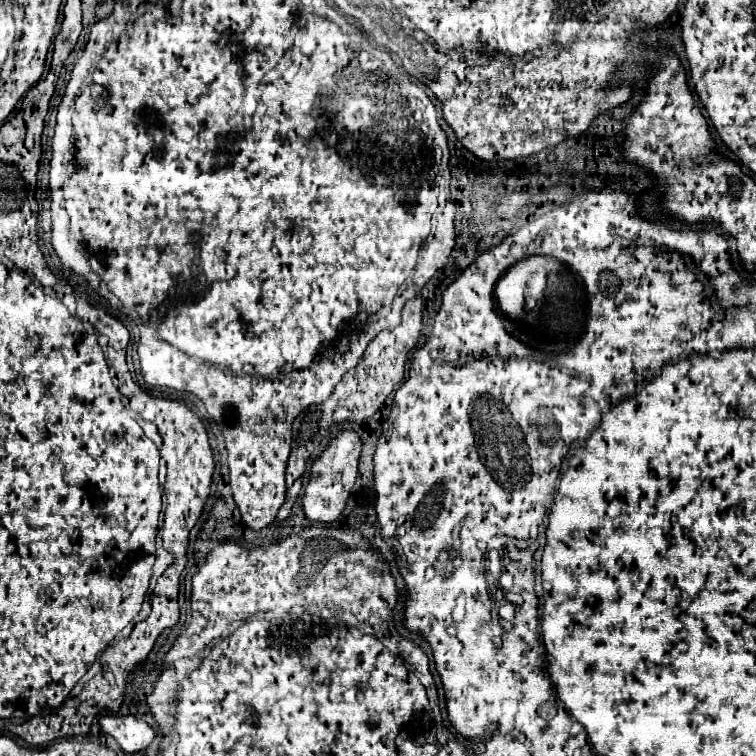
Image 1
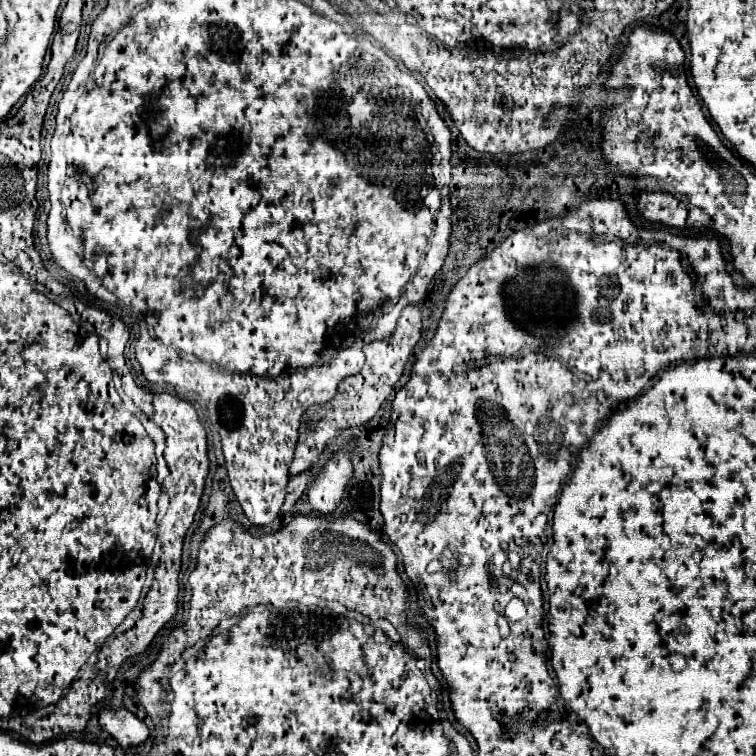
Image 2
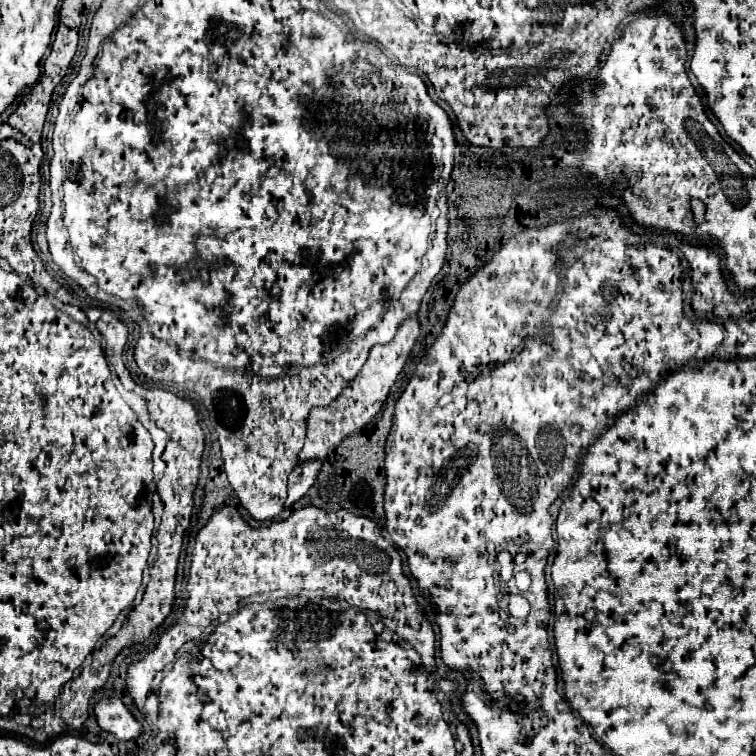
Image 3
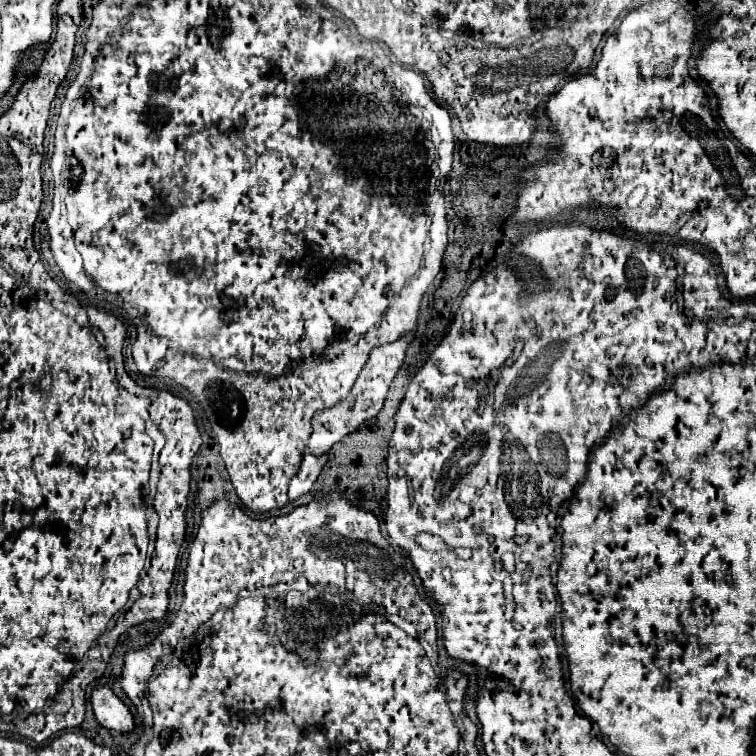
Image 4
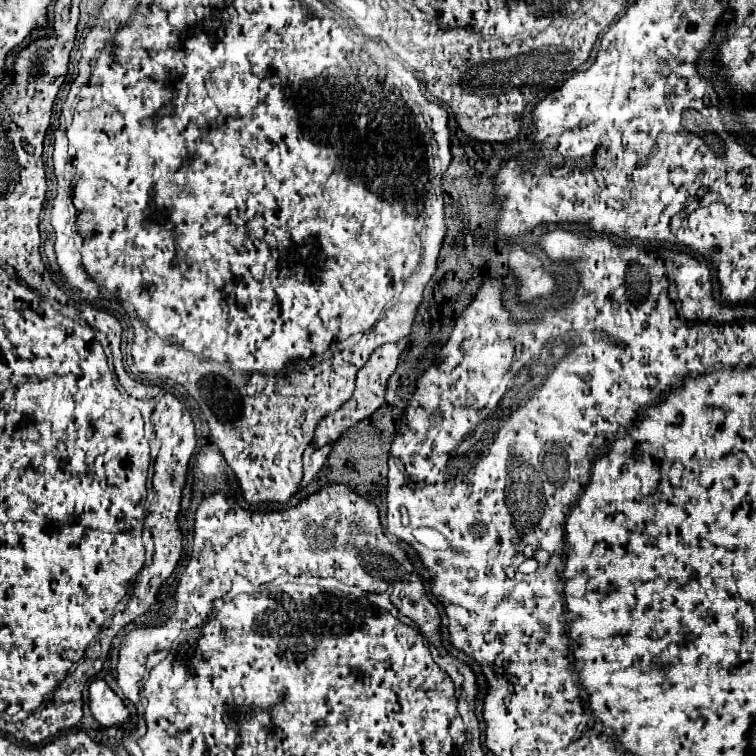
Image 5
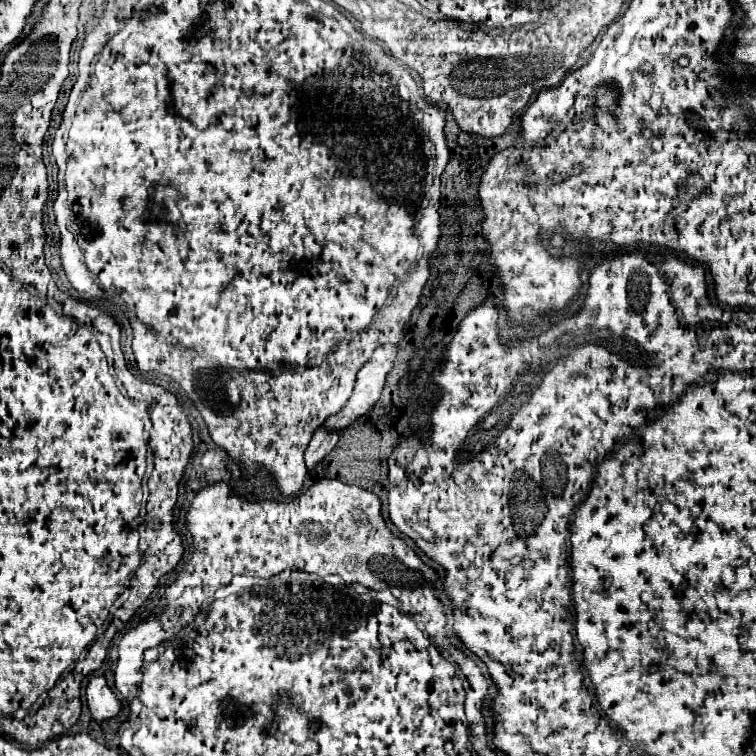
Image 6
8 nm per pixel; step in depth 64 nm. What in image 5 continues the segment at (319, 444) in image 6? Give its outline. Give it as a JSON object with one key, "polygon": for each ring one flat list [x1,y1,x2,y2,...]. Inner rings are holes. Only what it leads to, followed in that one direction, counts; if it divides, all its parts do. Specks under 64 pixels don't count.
{"polygon":[[308,446,306,452,304,452,304,476,302,476,302,482,300,482,300,488,298,490,304,490,314,478,316,474,320,472,322,464,326,462,328,458,328,452,330,452,332,446,324,446,324,448,316,448,316,446]]}

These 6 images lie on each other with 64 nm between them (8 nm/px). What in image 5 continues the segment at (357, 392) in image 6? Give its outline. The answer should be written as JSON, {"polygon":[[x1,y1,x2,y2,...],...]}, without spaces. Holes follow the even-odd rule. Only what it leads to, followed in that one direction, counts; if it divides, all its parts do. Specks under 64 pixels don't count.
{"polygon":[[408,338,398,340,398,342,394,342,394,344,384,344,384,346,376,348,376,350,370,354,368,362,366,362,366,364,360,368,360,372,358,372,356,390,354,390,352,398,350,398,348,402,344,402,334,414,324,416,324,420,320,420,320,424,316,426,314,440,312,440,314,446,326,446,326,444,336,442,348,428,352,428,354,424,358,424,358,422,364,420,364,418,370,418,370,416,382,406,388,378,394,374,394,370,396,370,396,366,398,366,398,360,400,360,400,354,402,354,402,350,406,348,406,342,408,342]]}

